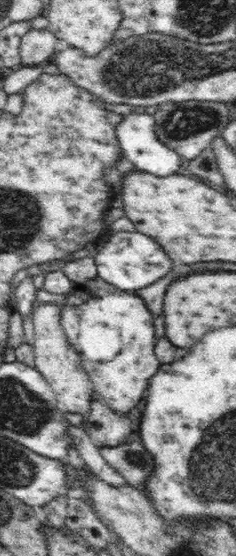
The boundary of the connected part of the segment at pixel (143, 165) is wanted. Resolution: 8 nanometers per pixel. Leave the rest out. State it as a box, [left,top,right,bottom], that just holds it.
[115,113,181,176]

